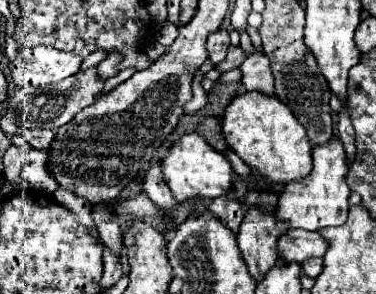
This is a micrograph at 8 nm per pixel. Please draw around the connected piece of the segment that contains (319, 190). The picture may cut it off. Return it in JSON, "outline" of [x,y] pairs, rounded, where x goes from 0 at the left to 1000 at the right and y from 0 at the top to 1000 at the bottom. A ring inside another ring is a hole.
{"outline":[[[891,466],[870,493],[848,493],[832,507],[832,582],[785,622],[763,622],[753,656],[742,663],[737,697],[737,752],[758,752],[769,779],[811,779],[848,786],[875,765],[912,765],[928,718],[928,663],[934,643],[918,622],[923,554],[907,480]]]}

